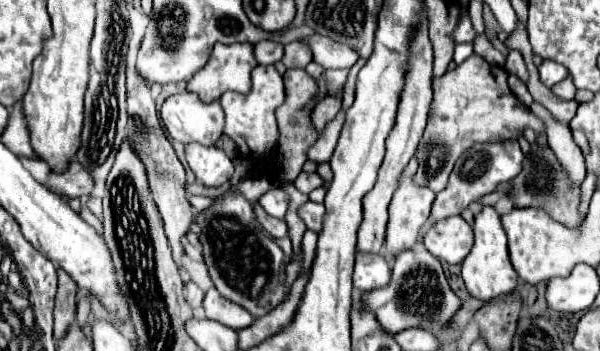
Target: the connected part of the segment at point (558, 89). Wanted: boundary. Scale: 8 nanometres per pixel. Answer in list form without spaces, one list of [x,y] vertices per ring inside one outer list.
[[[568,76],[564,82],[552,86],[550,90],[552,90],[558,98],[562,98],[562,100],[572,100],[574,94],[576,94],[576,86],[572,84],[572,78],[570,78],[570,76]]]

